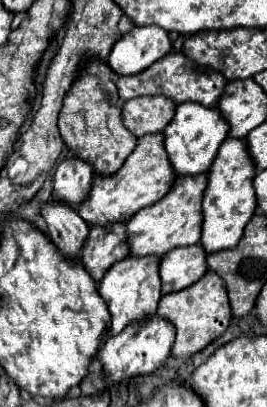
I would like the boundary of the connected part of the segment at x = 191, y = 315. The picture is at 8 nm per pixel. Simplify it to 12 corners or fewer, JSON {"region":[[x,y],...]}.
{"region":[[206,272],[162,296],[174,358],[204,350],[232,318],[226,288]]}

